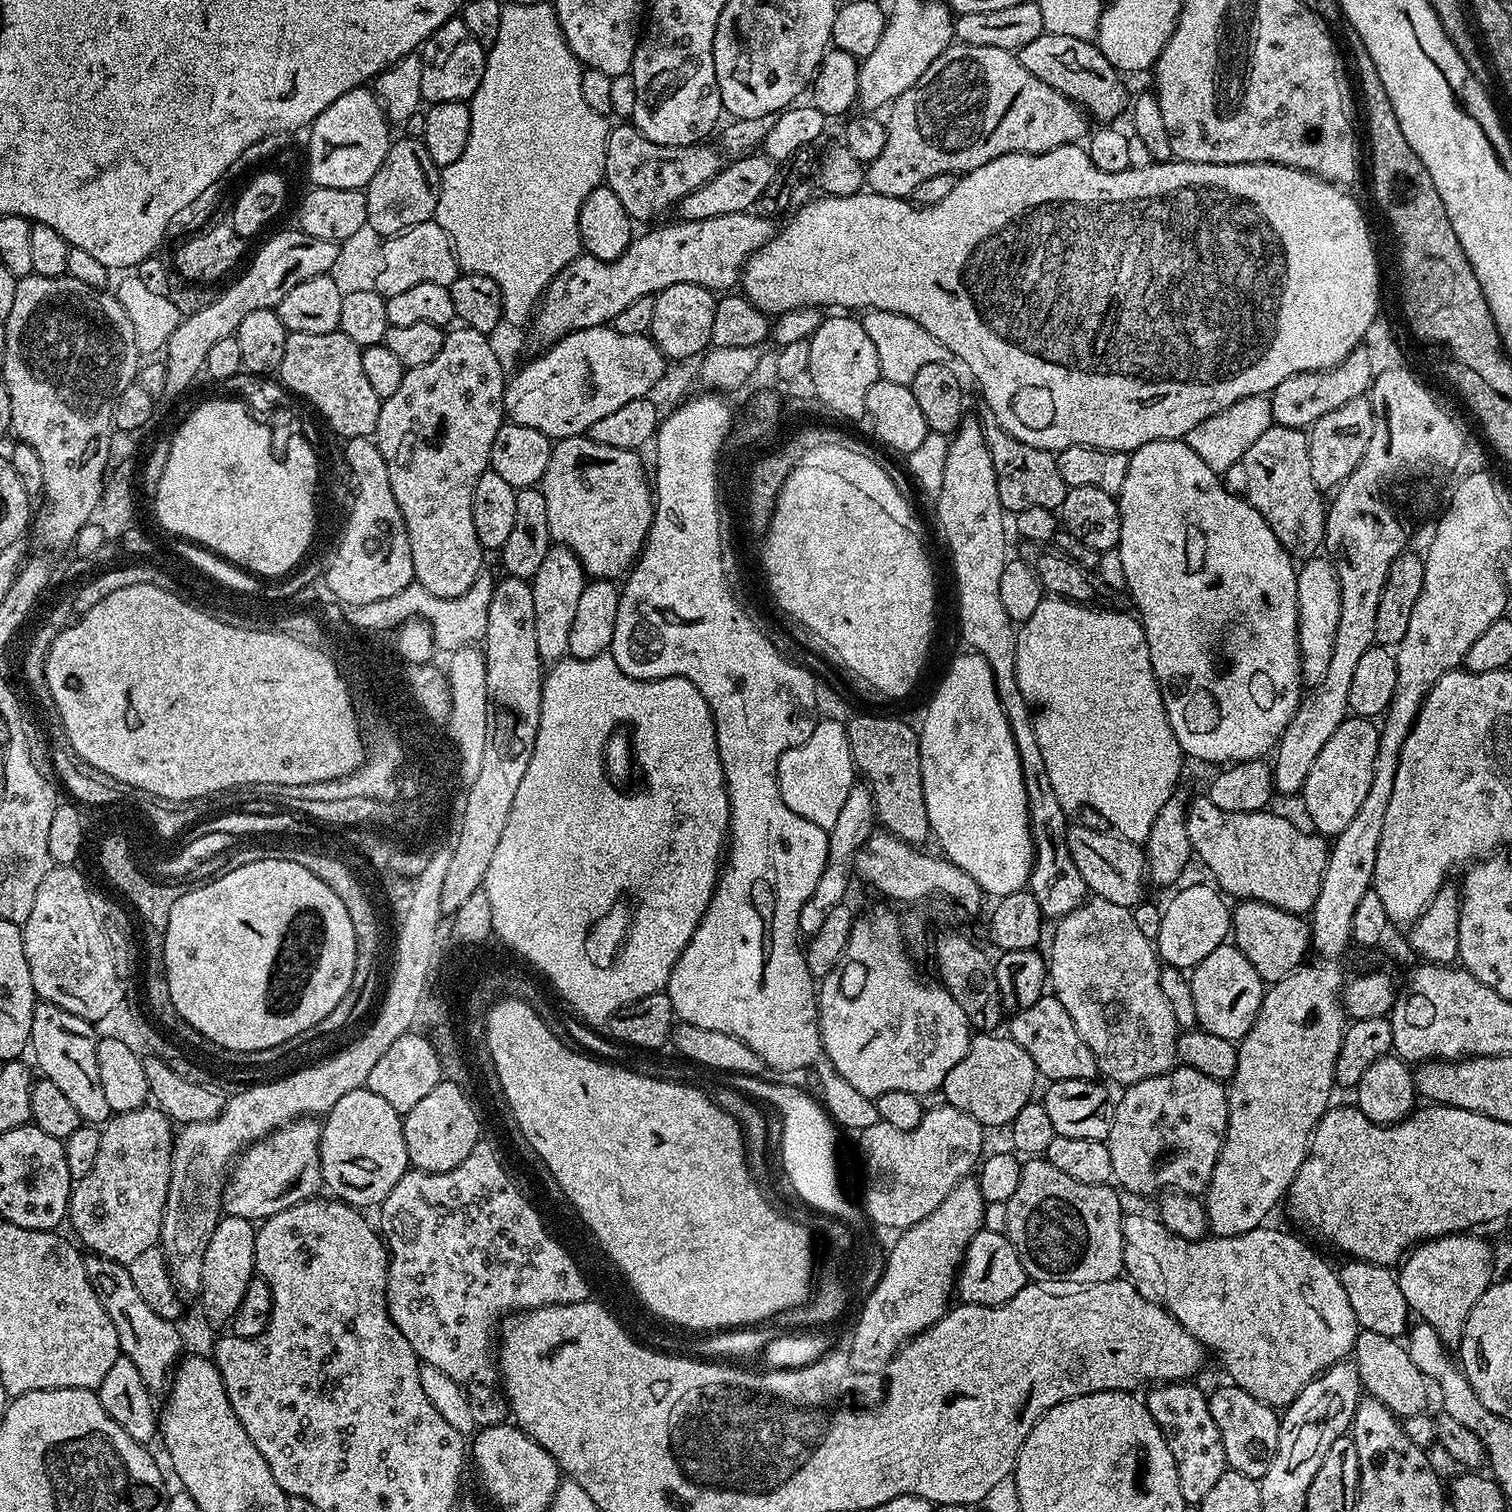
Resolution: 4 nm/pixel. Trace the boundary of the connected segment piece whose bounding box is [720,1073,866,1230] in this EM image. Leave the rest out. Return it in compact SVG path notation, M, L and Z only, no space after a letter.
M725 1073L721 1085L736 1088L752 1099L774 1106L782 1118L782 1164L793 1190L806 1202L807 1207L833 1216L853 1230L860 1229L866 1217L863 1209L847 1198L838 1176L838 1128L824 1106L798 1087L768 1082L759 1075Z

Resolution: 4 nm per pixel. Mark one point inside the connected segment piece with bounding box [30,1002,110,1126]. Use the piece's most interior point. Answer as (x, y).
(65, 1046)

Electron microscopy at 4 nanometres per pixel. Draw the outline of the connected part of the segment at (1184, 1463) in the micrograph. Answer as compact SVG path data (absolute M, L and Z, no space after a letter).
M1192 1382L1157 1383L1147 1389L1146 1403L1154 1422L1162 1430L1174 1454L1174 1466L1178 1470L1178 1486L1182 1490L1185 1505L1199 1506L1202 1498L1210 1494L1218 1478L1229 1471L1226 1462L1226 1450L1222 1450L1222 1434L1214 1426L1214 1417L1210 1415L1208 1396Z

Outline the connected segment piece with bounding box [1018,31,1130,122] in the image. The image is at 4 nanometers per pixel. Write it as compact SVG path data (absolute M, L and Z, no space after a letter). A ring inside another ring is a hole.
M1043 32L1034 42L1026 42L1018 50L1018 58L1034 78L1054 86L1058 94L1070 98L1084 109L1085 113L1096 122L1116 122L1120 115L1130 108L1130 95L1124 89L1121 73L1116 71L1110 62L1096 47L1092 40L1070 38L1066 34ZM1096 119L1096 120L1095 120Z

